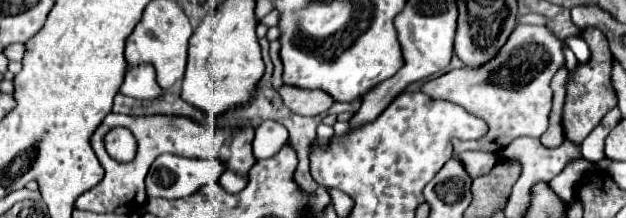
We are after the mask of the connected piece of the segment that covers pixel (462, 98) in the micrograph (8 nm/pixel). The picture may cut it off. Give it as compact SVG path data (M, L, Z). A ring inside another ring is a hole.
M517 26L511 32L505 46L489 62L477 68L455 68L447 74L431 78L421 86L421 92L429 98L461 104L465 110L473 112L475 116L487 122L489 132L481 140L451 140L455 152L501 152L501 148L505 148L519 136L539 138L547 130L547 118L551 112L553 98L549 82L563 62L563 40L555 38L545 26Z

